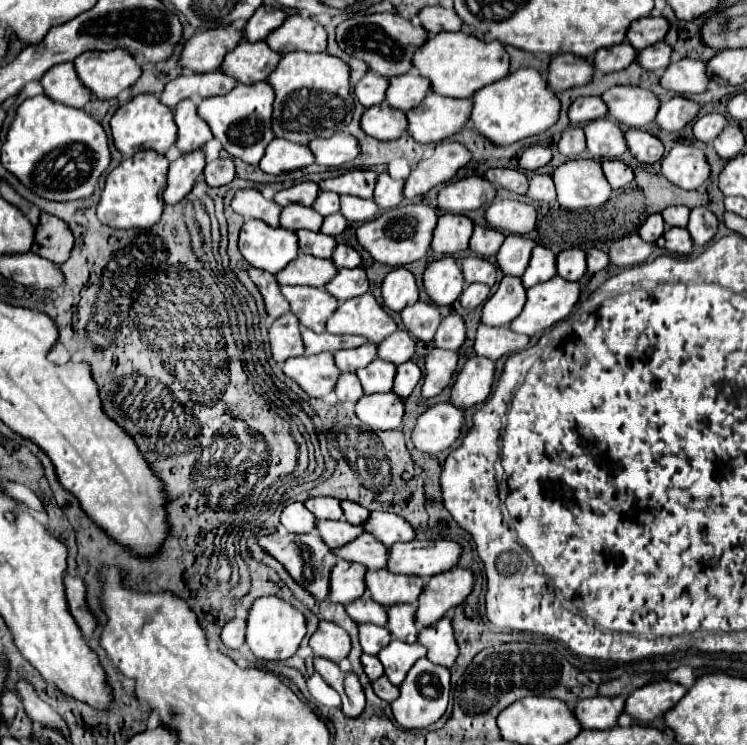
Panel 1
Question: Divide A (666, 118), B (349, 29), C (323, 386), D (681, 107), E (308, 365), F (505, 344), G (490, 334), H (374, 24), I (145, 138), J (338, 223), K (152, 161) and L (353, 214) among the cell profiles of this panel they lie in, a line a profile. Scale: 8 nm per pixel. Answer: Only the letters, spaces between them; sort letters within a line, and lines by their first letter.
A D
B H
C E
F G
I
J
K
L

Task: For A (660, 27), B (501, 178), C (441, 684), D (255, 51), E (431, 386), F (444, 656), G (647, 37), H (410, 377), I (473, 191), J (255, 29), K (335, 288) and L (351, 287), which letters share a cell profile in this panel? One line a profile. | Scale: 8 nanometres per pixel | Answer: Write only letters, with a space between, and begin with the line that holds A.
A G
B
C
D
E
F
H
I
J
K L

